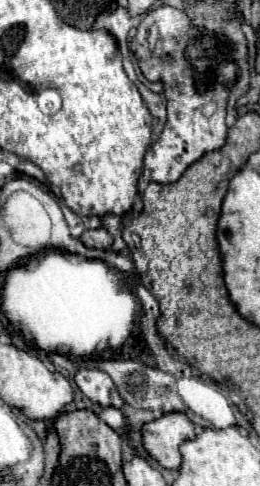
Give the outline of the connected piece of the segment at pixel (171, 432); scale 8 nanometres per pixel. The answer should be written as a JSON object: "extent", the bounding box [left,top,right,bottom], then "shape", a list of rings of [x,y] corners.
{"extent":[142,412,196,470],"shape":[[[168,412],[162,418],[148,422],[142,428],[142,438],[148,454],[158,460],[160,466],[174,470],[182,464],[180,444],[186,440],[194,440],[196,432],[186,414]]]}

